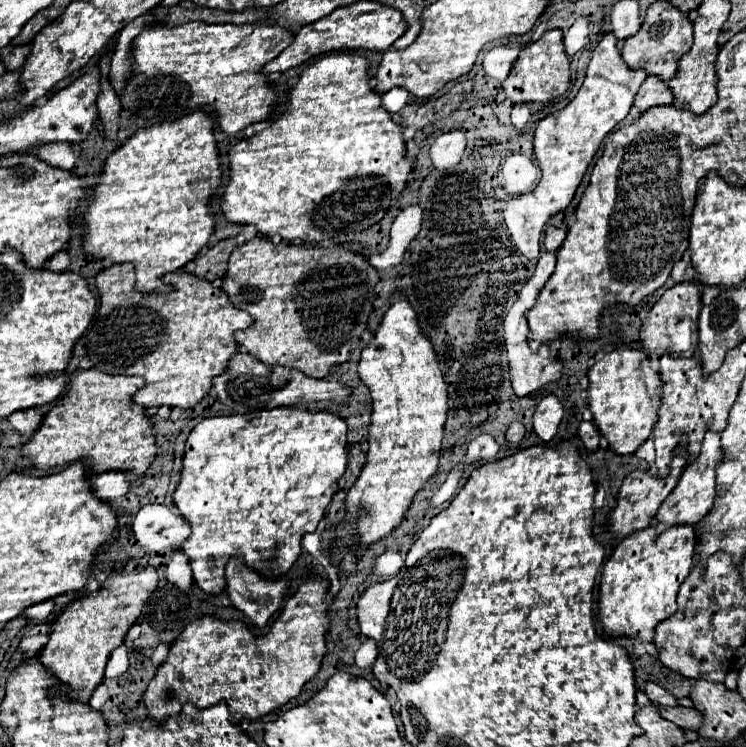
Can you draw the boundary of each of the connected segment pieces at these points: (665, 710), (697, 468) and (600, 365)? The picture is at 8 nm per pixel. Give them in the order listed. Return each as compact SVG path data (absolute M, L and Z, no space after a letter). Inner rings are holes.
M657 706L659 714L665 718L665 720L671 720L673 724L677 724L679 728L689 728L689 730L699 730L703 722L703 718L699 716L697 710L693 708L683 708L683 706Z
M707 432L703 442L701 442L699 458L695 462L691 462L683 470L675 490L667 496L667 500L661 504L661 508L653 516L657 534L661 534L663 530L667 530L671 526L677 526L677 524L693 526L693 524L699 522L699 518L703 518L711 510L713 500L715 500L715 466L717 466L721 456L723 456L723 452L721 452L721 436L717 432Z
M619 346L613 352L607 352L595 366L589 370L589 410L593 414L593 424L607 438L609 448L619 454L635 454L637 448L651 436L657 422L659 410L659 374L653 372L649 358L643 350L631 350Z

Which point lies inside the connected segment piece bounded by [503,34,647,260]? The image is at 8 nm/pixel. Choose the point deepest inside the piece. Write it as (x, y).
(565, 143)

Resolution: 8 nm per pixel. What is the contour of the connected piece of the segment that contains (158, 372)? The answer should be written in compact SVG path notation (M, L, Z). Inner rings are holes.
M113 264L111 268L103 270L95 278L97 290L101 294L101 312L97 314L97 322L87 332L87 348L89 358L95 362L95 368L101 368L107 374L129 374L129 376L143 376L147 380L145 388L135 394L135 402L141 406L173 406L173 408L193 408L199 404L211 390L213 378L219 376L227 362L237 352L237 342L233 332L245 330L253 324L253 318L235 308L227 294L221 288L213 288L207 280L197 280L197 288L187 286L185 292L137 292L135 290L135 266L131 264Z

